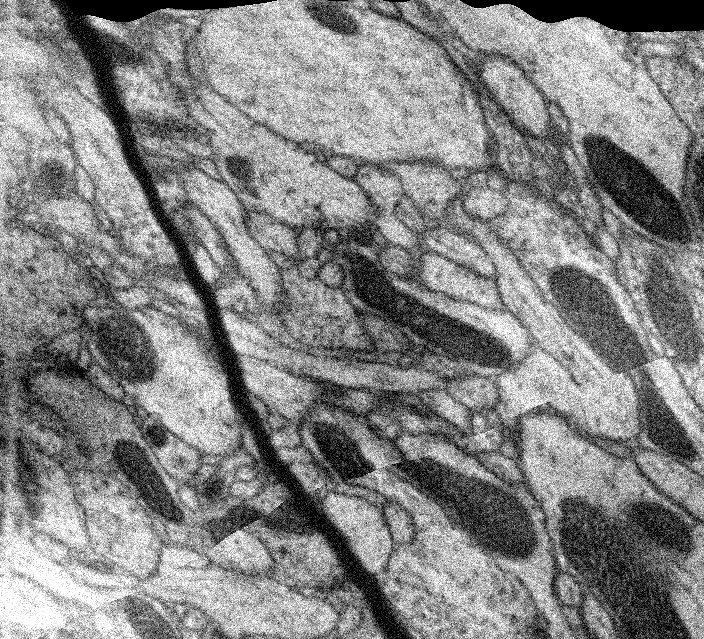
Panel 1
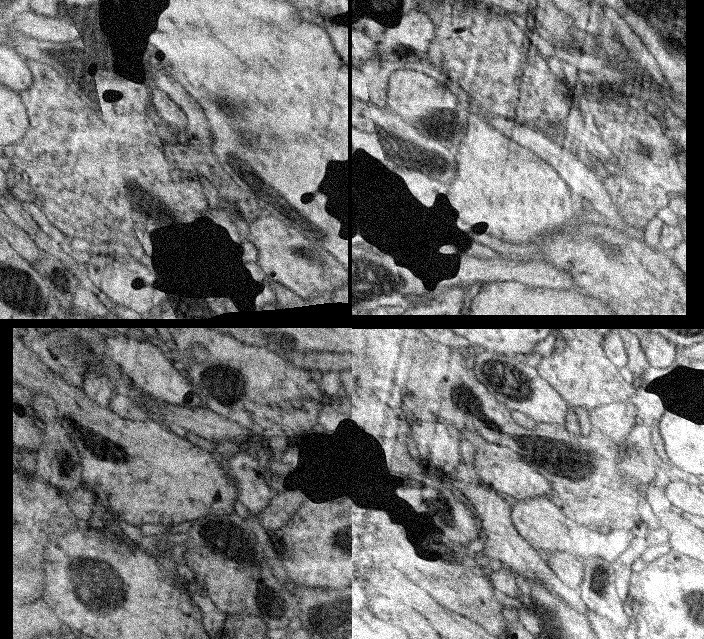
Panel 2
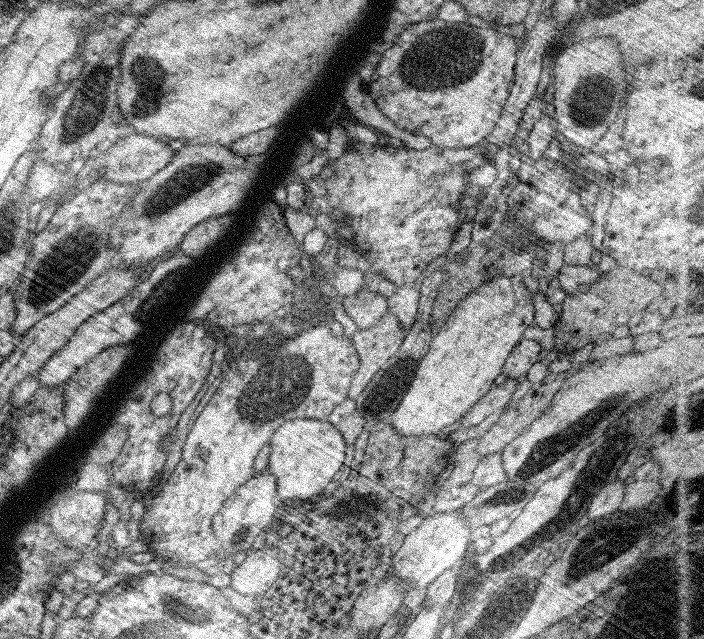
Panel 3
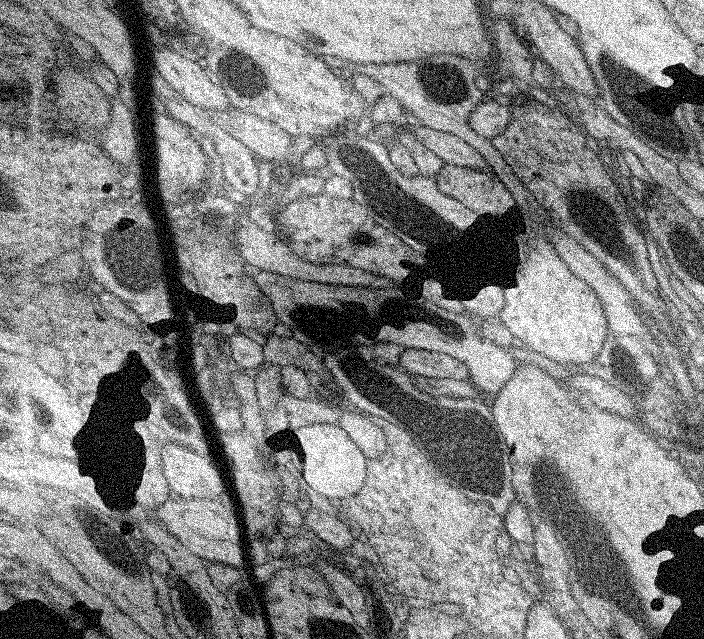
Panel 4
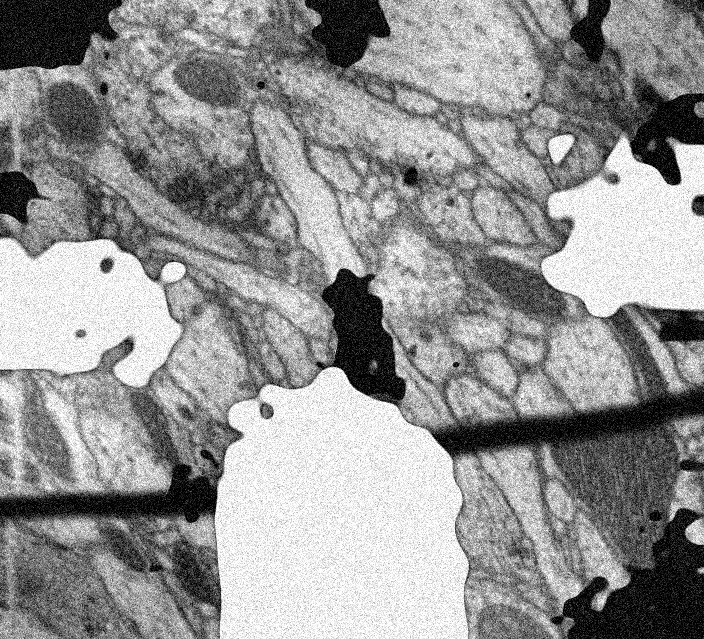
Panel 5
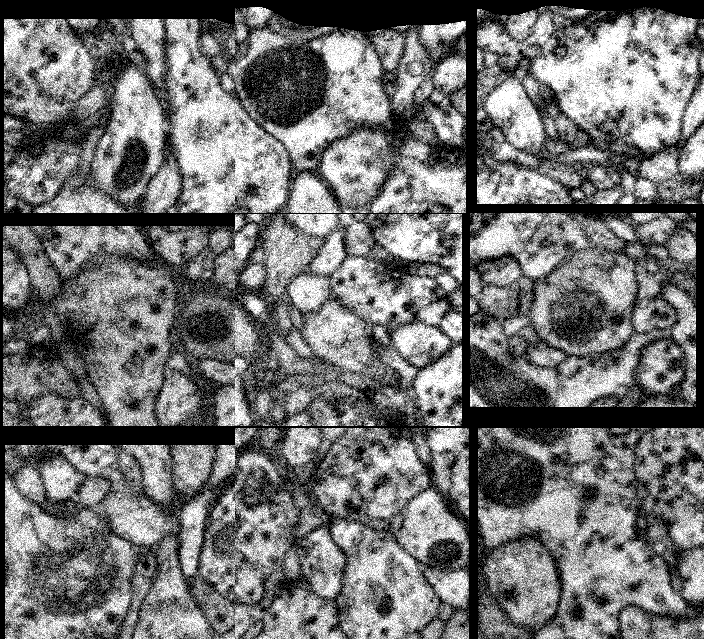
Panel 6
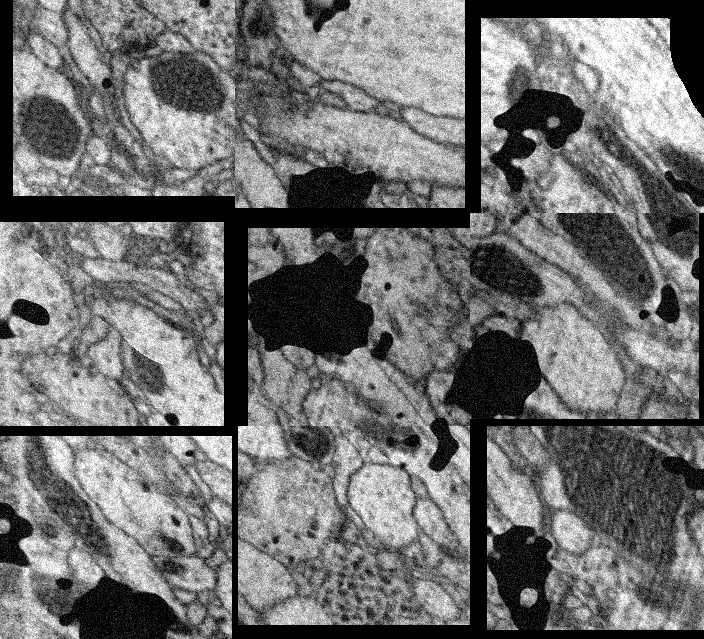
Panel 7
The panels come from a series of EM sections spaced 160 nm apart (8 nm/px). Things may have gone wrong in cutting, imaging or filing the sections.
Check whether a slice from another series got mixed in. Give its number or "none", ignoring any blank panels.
6

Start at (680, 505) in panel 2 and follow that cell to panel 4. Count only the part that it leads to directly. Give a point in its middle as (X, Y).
(328, 528)

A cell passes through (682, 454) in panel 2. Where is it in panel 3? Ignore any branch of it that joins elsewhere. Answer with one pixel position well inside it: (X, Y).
(303, 454)

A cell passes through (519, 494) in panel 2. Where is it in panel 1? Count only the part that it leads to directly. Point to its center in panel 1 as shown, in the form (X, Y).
(235, 549)

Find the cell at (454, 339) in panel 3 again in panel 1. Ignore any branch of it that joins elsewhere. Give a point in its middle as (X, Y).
(164, 365)

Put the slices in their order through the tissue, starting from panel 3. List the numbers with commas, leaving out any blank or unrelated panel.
3, 7, 5, 1, 4, 2

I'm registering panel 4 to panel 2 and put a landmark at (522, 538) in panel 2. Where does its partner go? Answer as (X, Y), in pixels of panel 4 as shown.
(169, 525)

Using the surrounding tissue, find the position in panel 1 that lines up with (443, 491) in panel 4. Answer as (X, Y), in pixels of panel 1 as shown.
(465, 558)

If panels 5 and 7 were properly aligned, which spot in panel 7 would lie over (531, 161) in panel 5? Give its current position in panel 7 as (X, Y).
(495, 173)

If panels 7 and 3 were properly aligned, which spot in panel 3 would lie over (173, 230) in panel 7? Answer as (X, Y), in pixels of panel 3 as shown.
(461, 183)

